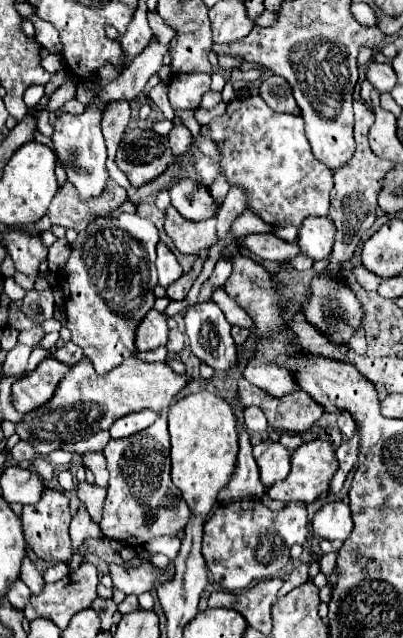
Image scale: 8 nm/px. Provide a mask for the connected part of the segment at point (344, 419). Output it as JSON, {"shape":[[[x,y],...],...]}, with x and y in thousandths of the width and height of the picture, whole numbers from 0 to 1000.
{"shape":[[[844,646],[836,658],[836,668],[844,671],[844,677],[859,683],[859,687],[873,687],[878,683],[878,655],[868,646]]]}

